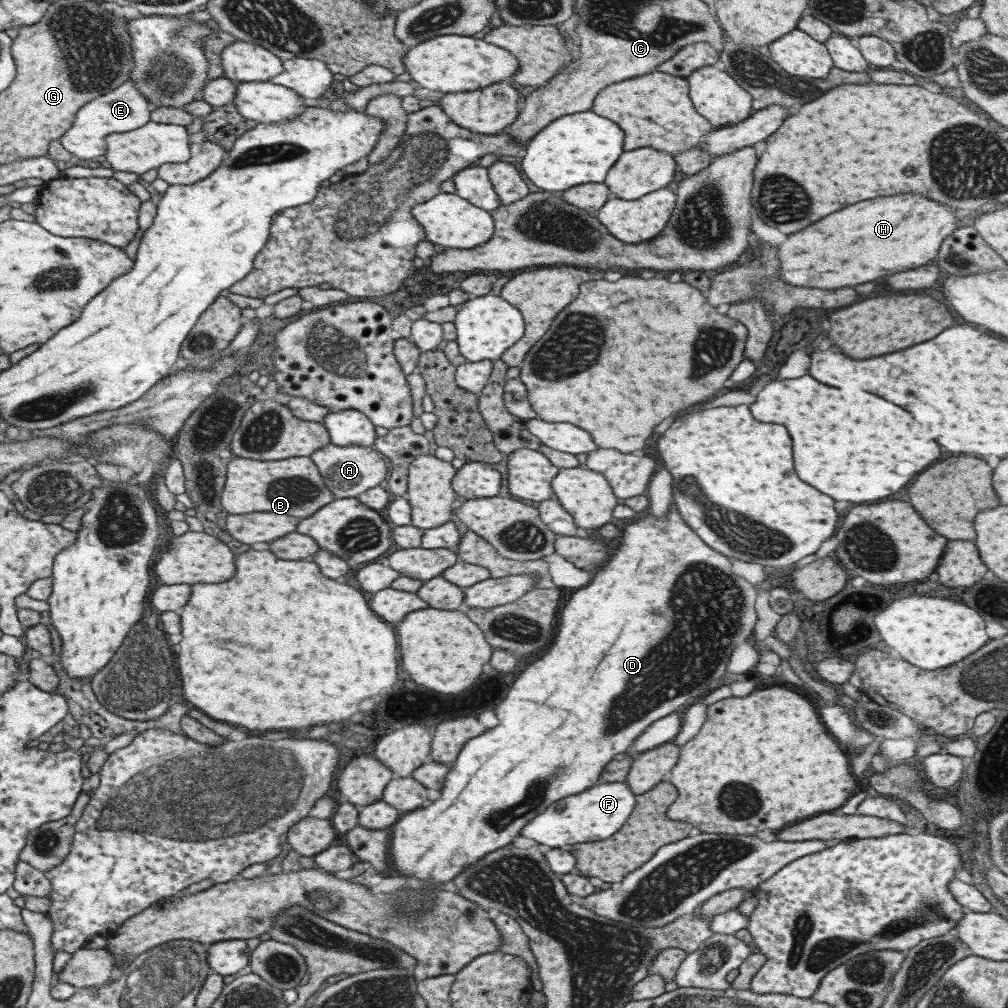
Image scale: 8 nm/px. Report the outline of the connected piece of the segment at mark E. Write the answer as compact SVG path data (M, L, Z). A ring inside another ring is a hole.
M131 79L122 82L103 96L83 104L77 112L71 126L58 139L61 147L72 156L81 160L105 155L105 136L113 133L132 131L150 121L150 112L147 110L147 99L139 93Z

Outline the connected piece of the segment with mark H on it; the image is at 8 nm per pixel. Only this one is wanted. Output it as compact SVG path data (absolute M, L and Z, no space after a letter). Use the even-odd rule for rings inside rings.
M895 194L895 196L879 196L879 198L863 200L821 218L817 226L811 224L801 232L787 236L787 240L777 246L776 254L781 266L778 276L779 279L793 286L803 286L805 282L807 288L825 288L825 290L871 282L875 278L889 276L893 272L901 272L907 268L917 268L933 260L941 241L951 236L957 226L959 220L955 217L955 209L933 202L929 198L923 198L919 194Z

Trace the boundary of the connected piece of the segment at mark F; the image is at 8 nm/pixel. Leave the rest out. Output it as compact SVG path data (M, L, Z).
M605 782L593 788L587 788L581 794L565 796L565 800L557 800L541 814L537 814L521 828L521 836L531 839L546 847L561 848L563 844L579 844L579 842L595 842L615 834L629 818L635 806L635 795L625 782Z

